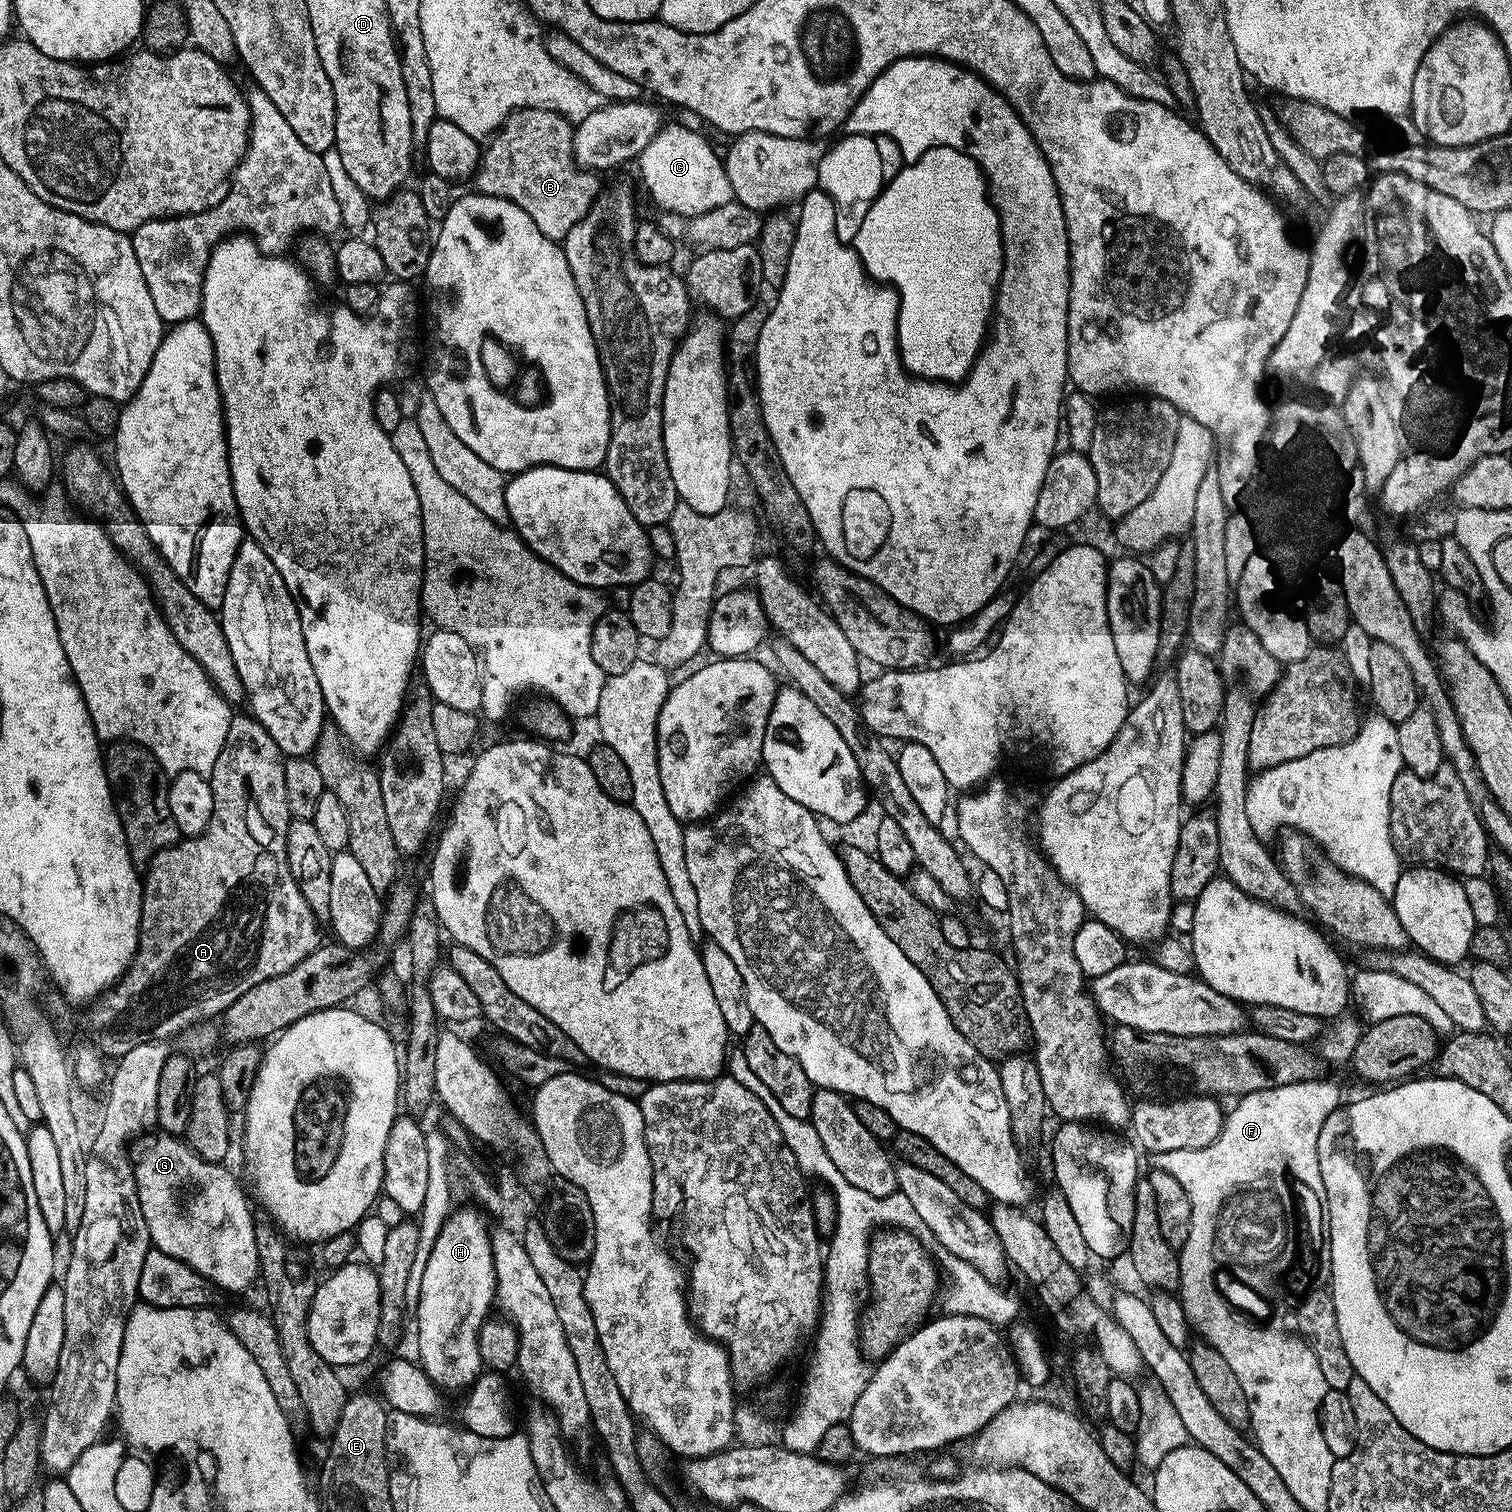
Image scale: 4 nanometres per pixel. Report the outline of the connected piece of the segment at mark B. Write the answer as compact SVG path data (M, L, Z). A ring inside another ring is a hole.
M518 108L516 111L508 115L508 119L505 120L504 125L500 128L500 131L495 133L491 137L488 148L487 146L483 149L480 157L480 164L474 174L474 181L476 180L475 188L483 196L494 196L500 197L503 200L510 200L514 202L516 206L521 206L522 210L525 210L526 214L530 215L533 219L535 226L542 233L550 237L551 240L562 242L566 236L573 228L573 226L581 220L582 217L591 208L591 203L599 195L600 186L598 186L597 176L593 171L589 169L582 169L578 167L576 160L573 158L572 152L572 134L574 128L573 125L566 119L565 116L558 115L557 112L551 112L550 110L542 110L541 108Z

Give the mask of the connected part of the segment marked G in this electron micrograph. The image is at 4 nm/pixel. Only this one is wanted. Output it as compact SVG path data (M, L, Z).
M145 1134L135 1141L134 1167L136 1189L142 1214L146 1218L151 1247L170 1254L170 1258L178 1258L186 1262L186 1266L202 1274L207 1278L208 1283L217 1289L244 1292L255 1280L257 1283L261 1271L260 1255L256 1245L256 1220L254 1215L252 1216L253 1205L250 1203L245 1185L243 1183L240 1185L236 1181L235 1174L226 1168L227 1166L223 1163L204 1161L179 1136Z

